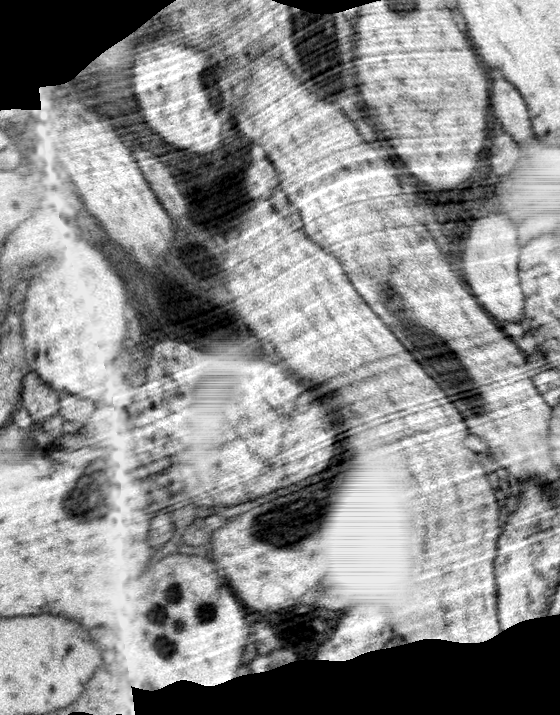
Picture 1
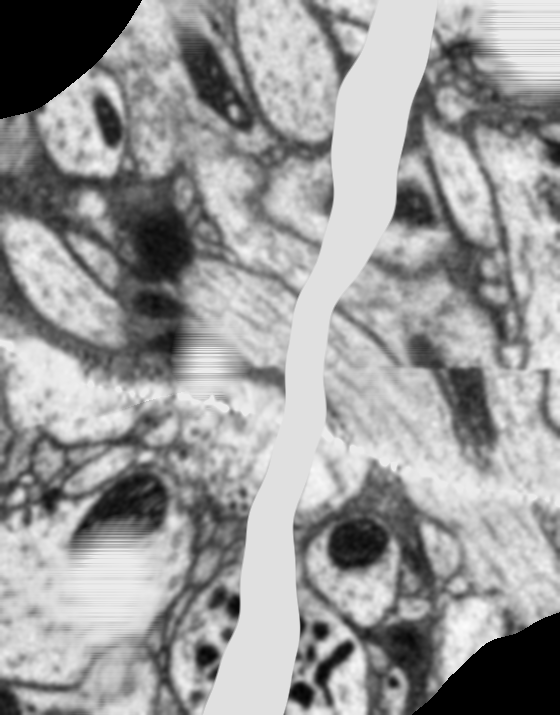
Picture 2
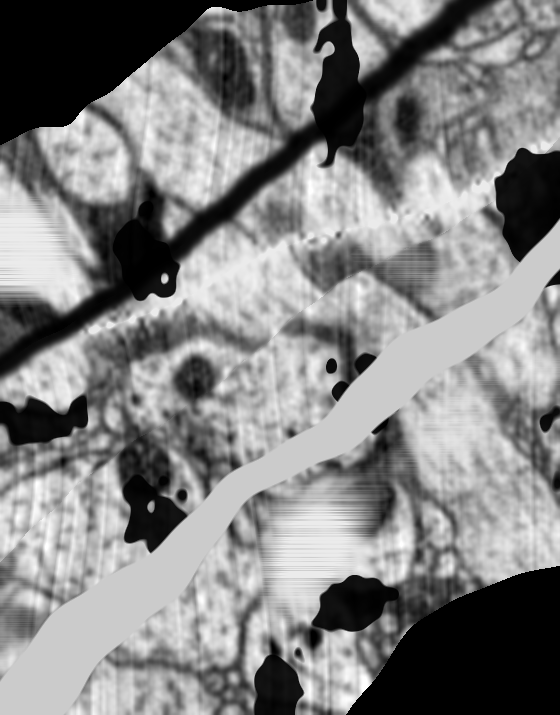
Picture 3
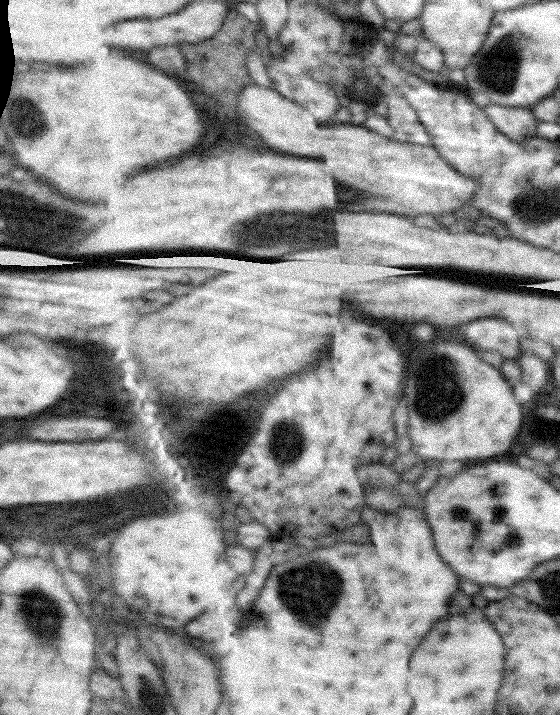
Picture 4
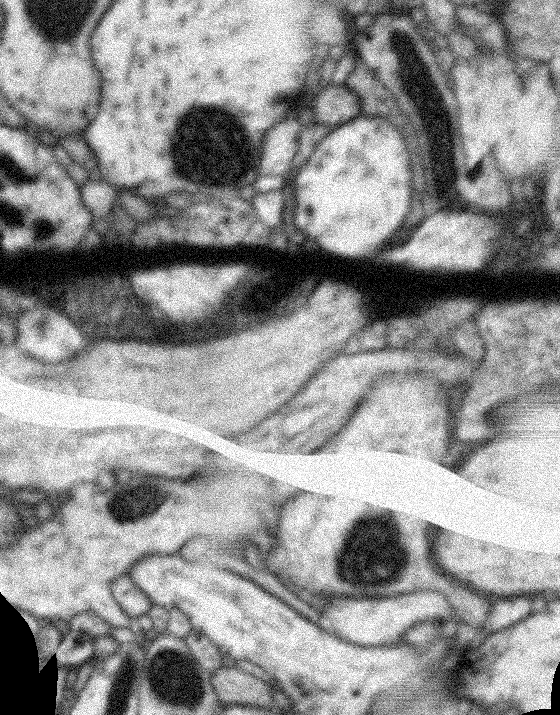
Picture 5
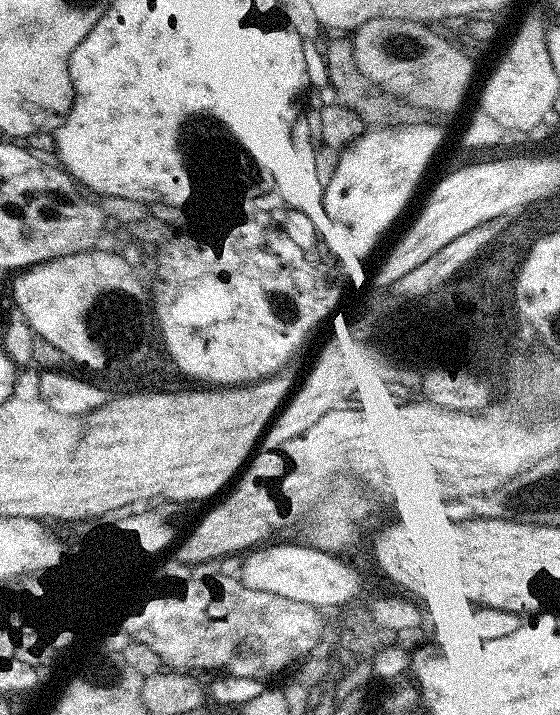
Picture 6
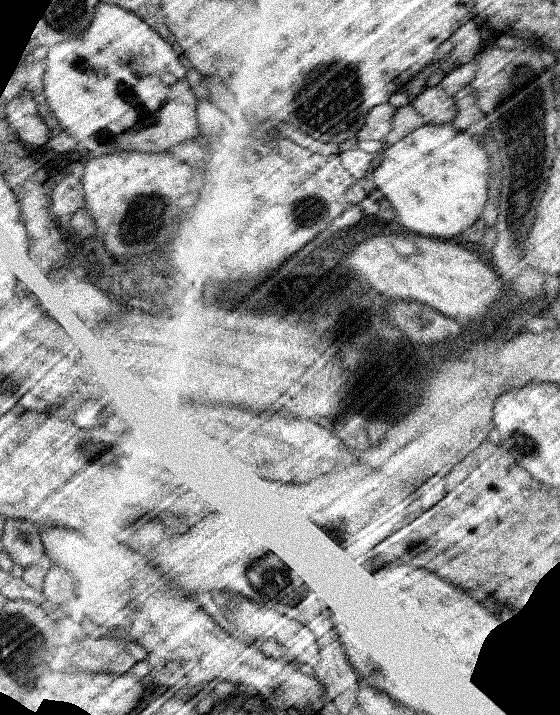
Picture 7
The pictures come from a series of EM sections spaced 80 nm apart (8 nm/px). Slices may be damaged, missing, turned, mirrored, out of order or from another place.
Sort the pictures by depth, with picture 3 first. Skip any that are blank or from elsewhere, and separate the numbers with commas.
3, 4, 1, 6, 2, 5, 7

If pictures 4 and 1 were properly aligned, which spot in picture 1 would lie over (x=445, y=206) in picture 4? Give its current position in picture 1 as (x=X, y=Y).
(x=505, y=448)

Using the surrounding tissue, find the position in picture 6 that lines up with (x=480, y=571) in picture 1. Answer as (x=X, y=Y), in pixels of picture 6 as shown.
(x=14, y=502)

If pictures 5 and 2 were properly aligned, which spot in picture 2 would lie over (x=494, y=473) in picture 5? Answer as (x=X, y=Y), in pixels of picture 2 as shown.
(x=287, y=104)

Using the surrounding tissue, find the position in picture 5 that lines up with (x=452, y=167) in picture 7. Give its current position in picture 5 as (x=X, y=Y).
(x=370, y=163)

